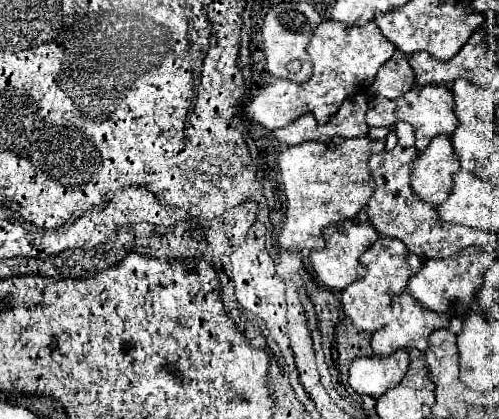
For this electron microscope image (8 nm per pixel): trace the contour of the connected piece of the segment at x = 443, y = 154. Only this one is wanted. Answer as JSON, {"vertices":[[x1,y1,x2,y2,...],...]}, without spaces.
{"vertices":[[449,137,431,139,429,147,411,163,411,189,433,207,447,199,453,181,451,175,459,169,457,155]]}

